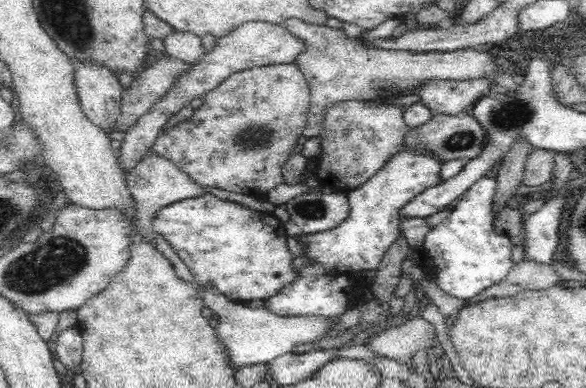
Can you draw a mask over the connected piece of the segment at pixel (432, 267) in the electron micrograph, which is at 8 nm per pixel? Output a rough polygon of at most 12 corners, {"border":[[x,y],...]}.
{"border":[[479,177],[427,230],[420,267],[459,301],[515,265],[498,181]]}

